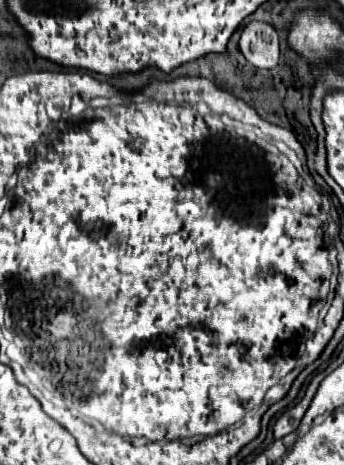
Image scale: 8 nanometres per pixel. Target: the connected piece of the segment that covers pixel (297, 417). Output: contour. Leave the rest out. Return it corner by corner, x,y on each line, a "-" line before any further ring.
308,391
306,397
304,397
296,407
284,411
284,413
278,417
278,421
274,423
274,437
276,437
276,439
282,439
282,437
286,437
288,433
292,433
292,431
298,429
302,417
304,417
304,413
306,413
306,409
308,409
308,405
310,405
310,401
312,401
312,393

